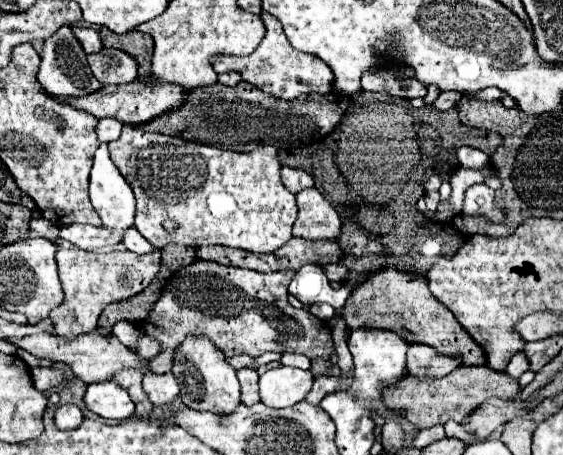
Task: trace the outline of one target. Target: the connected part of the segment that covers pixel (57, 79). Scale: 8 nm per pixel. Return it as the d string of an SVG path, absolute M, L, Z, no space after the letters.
M61 28L55 32L51 38L45 40L43 44L43 54L41 54L41 68L39 68L39 82L41 86L51 94L51 96L87 96L97 92L103 84L95 80L87 66L87 54L83 48L77 44L71 28Z

